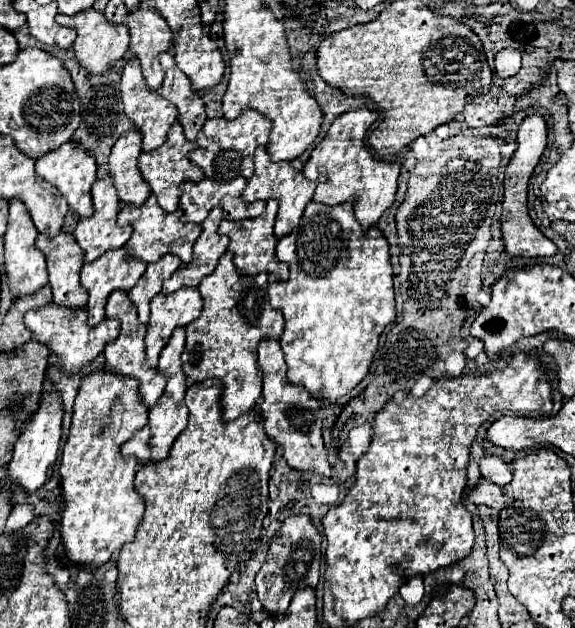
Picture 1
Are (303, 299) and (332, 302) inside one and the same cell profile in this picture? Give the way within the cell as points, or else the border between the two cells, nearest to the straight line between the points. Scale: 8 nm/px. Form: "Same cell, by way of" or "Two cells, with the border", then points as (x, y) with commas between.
Same cell, by way of (317, 299)

